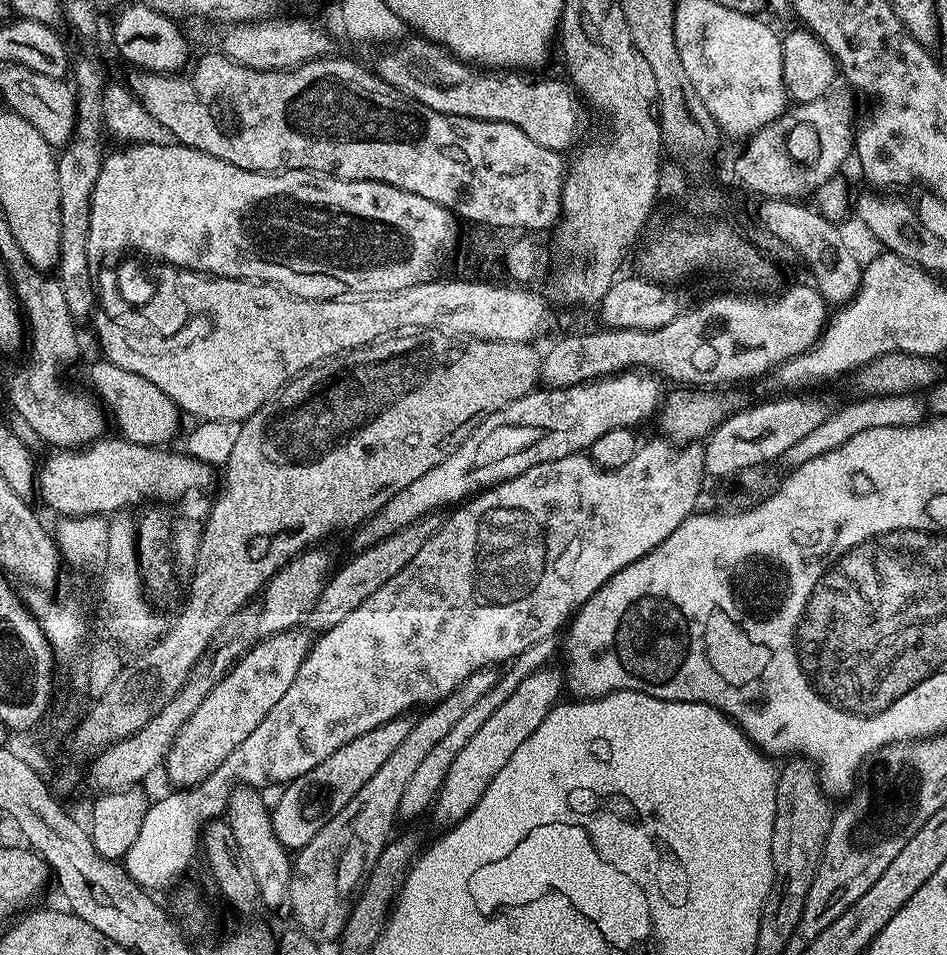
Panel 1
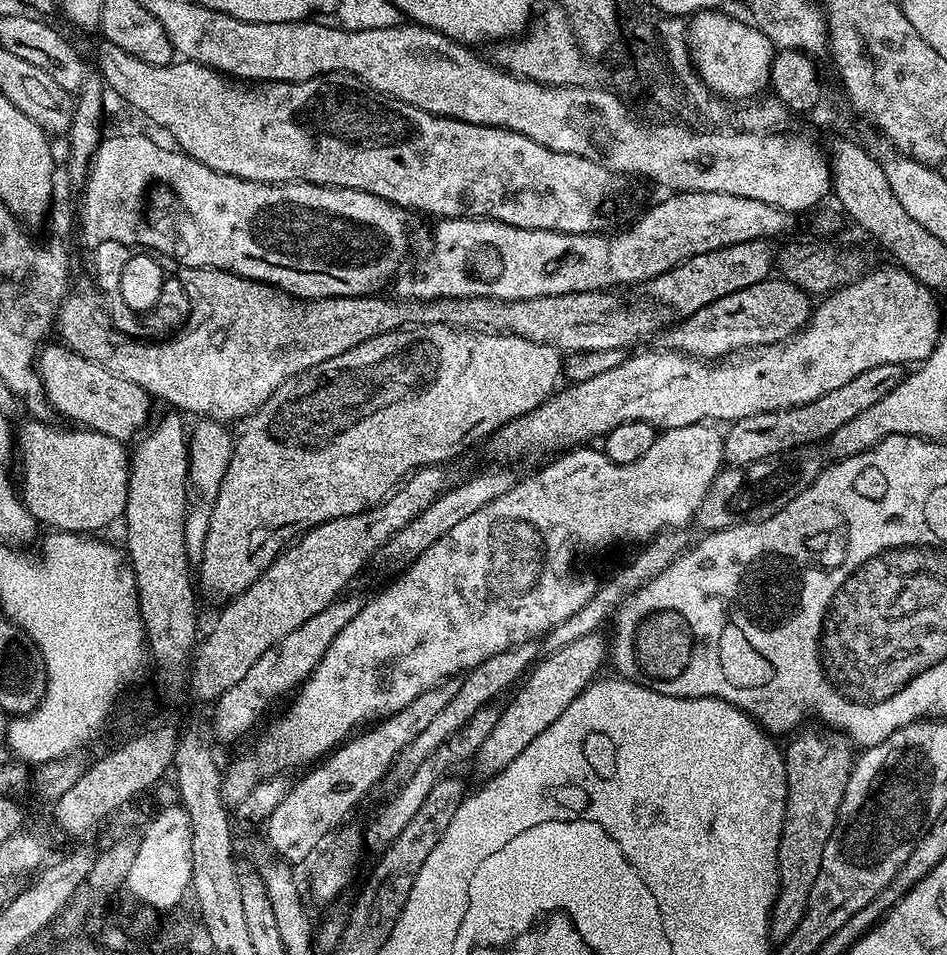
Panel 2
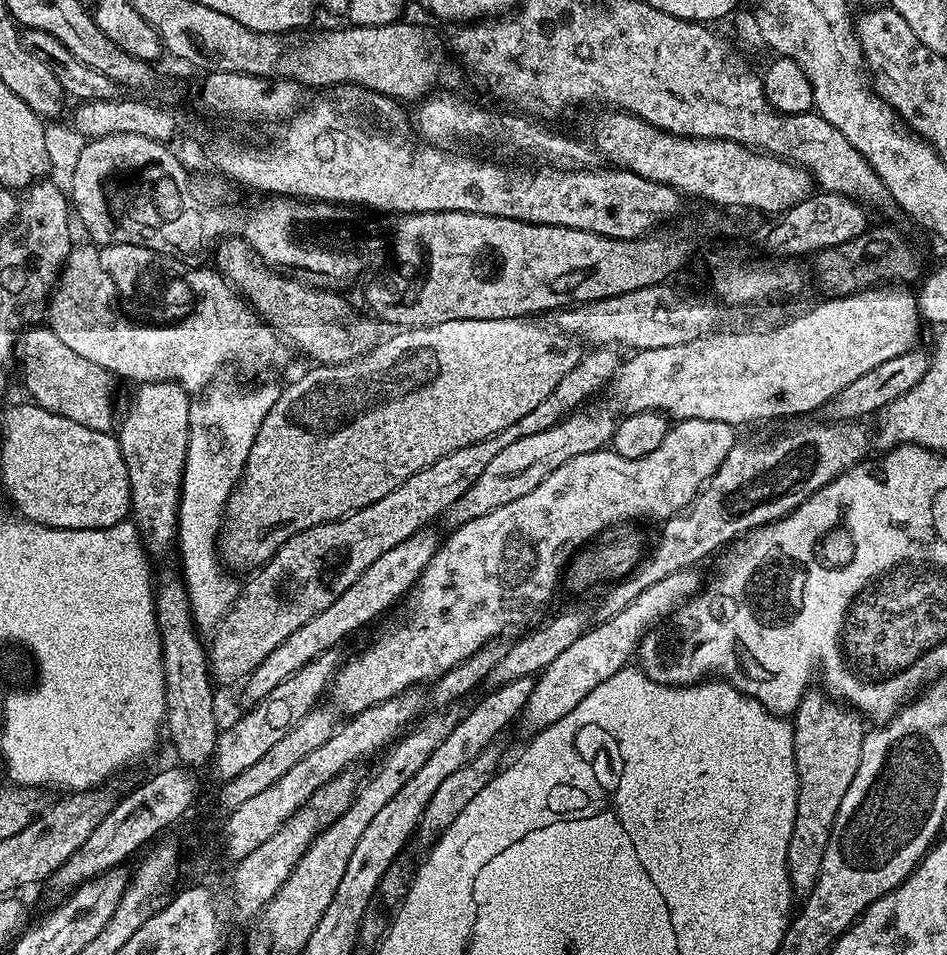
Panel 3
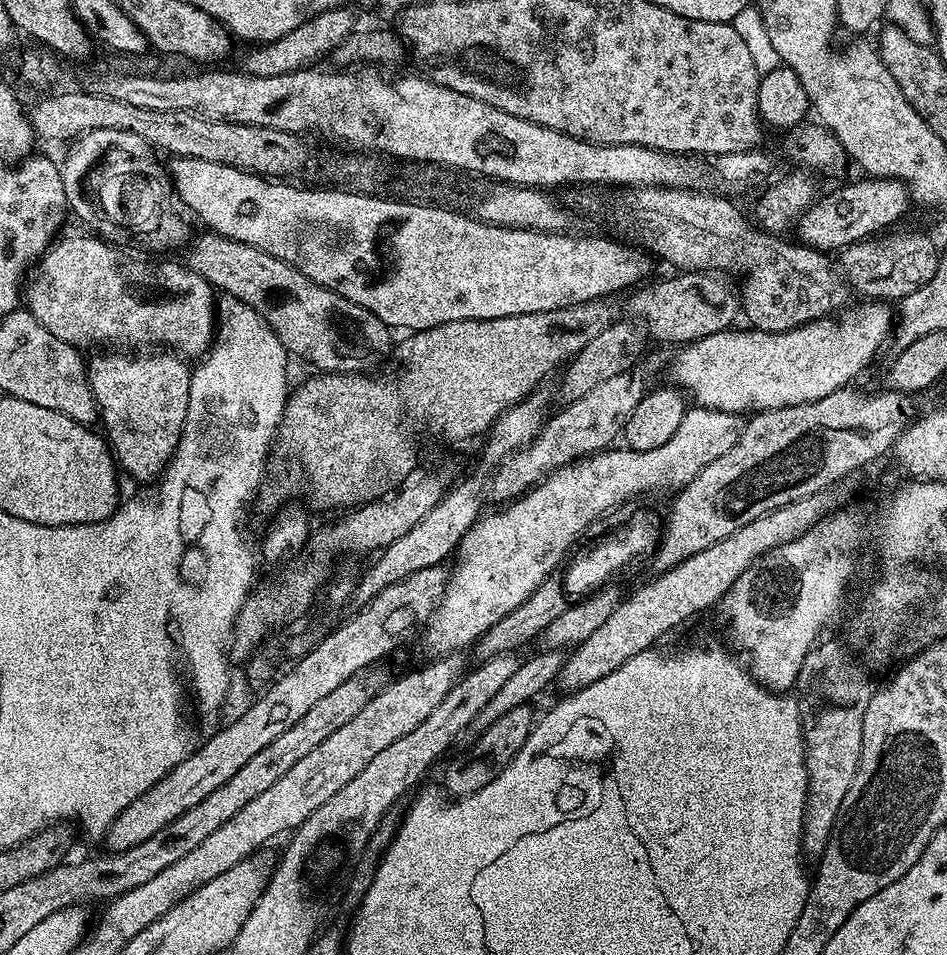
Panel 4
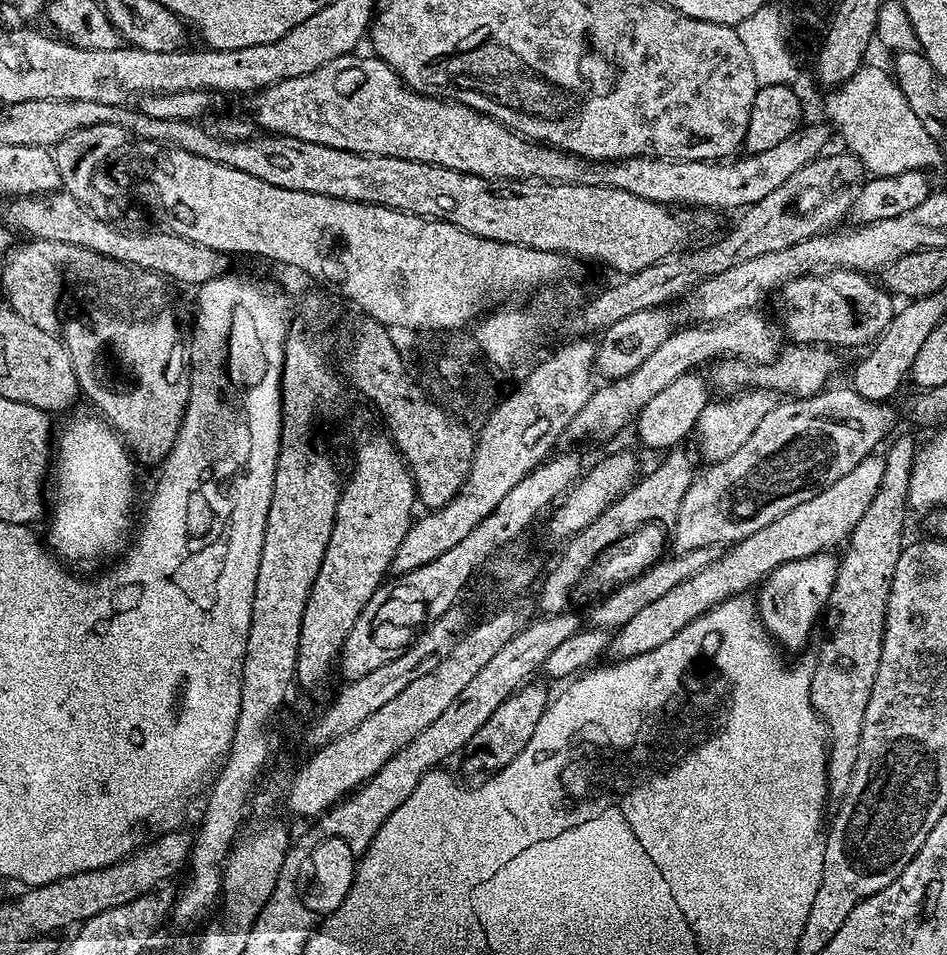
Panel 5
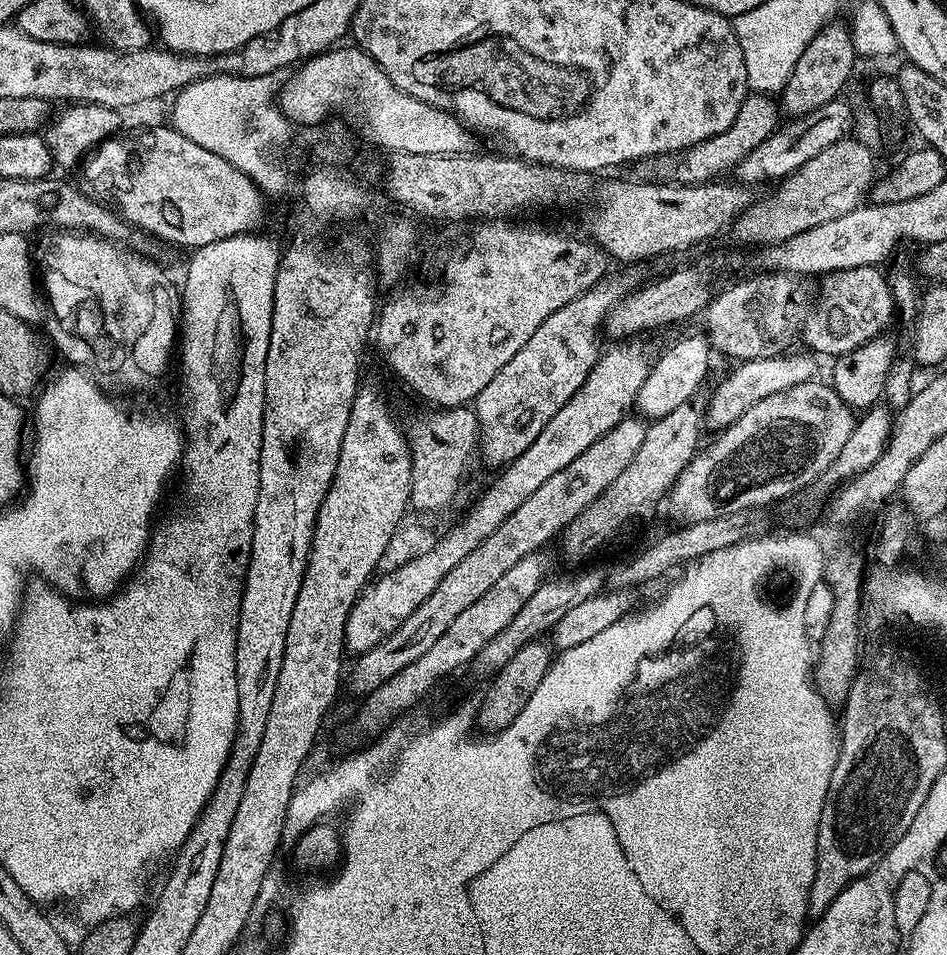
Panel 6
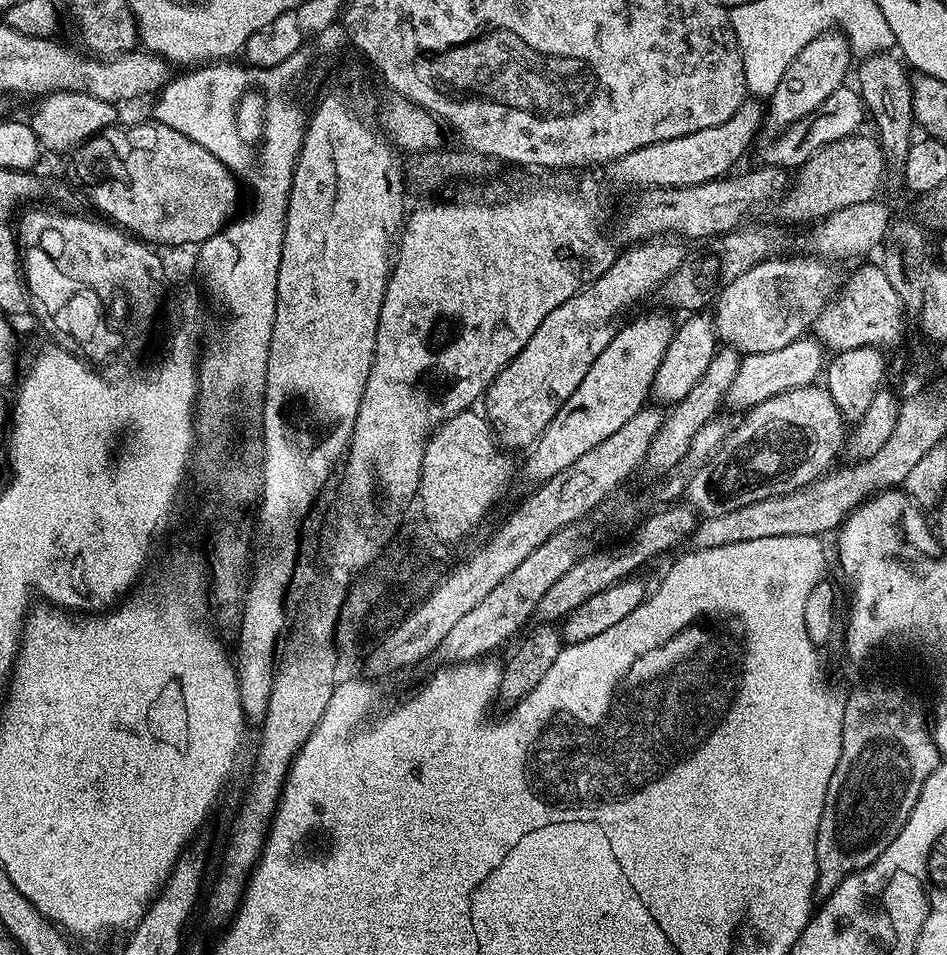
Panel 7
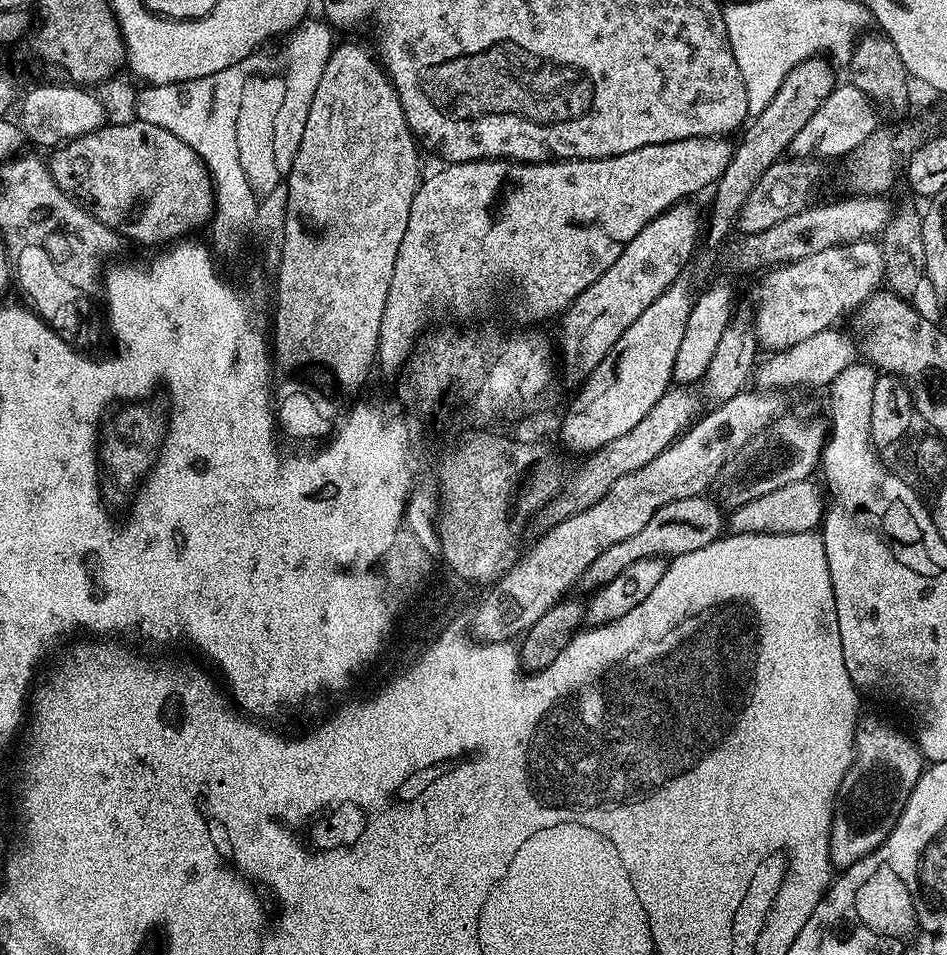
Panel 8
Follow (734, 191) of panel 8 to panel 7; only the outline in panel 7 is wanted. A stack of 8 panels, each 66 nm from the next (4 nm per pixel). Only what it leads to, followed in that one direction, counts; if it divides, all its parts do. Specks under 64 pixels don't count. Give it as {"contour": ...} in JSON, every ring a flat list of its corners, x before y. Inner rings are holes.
{"contour":[[838,30,824,32,808,42,787,67,782,80,768,98,762,130,770,138,780,136,797,121,811,115,828,96,845,85,852,65,851,48,847,37],[849,70,849,72,848,72]]}

